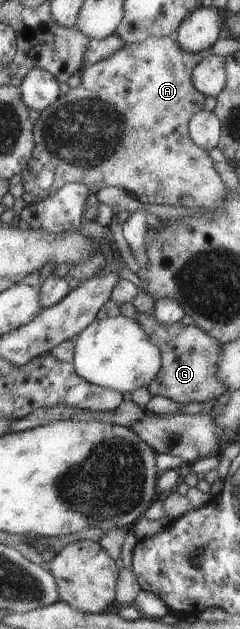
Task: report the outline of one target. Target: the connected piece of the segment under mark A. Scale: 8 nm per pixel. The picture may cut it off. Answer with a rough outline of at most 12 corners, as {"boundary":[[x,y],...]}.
{"boundary":[[126,43],[38,114],[20,173],[222,208],[187,133],[202,57]]}

